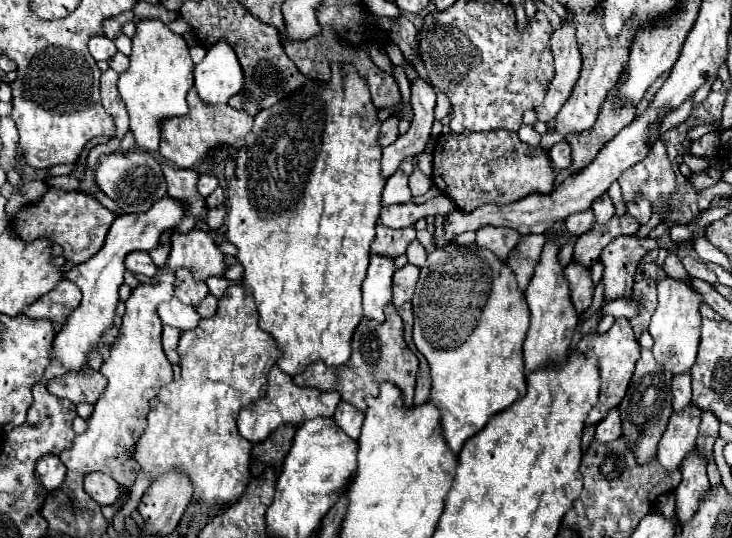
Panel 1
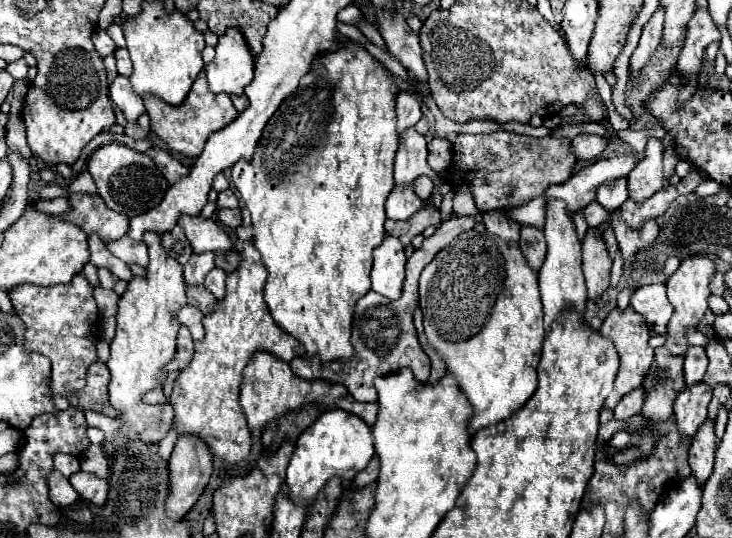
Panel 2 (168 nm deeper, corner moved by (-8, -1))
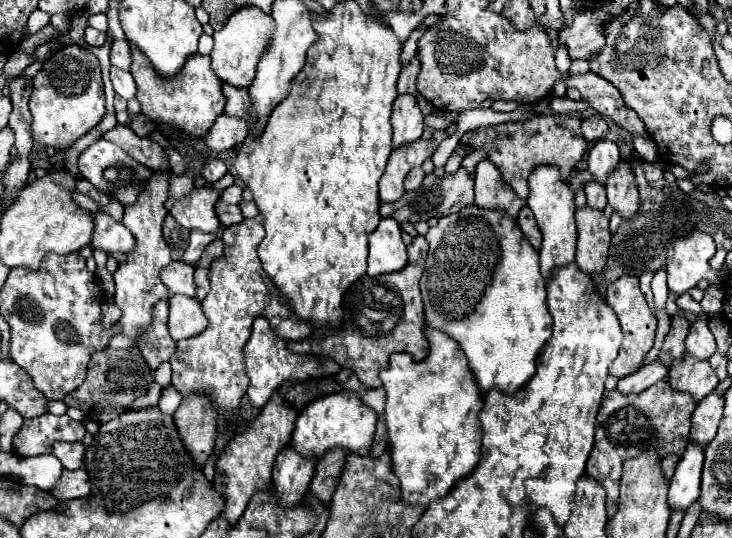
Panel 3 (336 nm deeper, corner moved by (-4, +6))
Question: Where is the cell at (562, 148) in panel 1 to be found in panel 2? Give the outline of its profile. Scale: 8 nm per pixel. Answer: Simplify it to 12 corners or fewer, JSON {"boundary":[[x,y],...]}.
{"boundary":[[580,133],[572,139],[572,149],[580,161],[598,157],[608,139]]}

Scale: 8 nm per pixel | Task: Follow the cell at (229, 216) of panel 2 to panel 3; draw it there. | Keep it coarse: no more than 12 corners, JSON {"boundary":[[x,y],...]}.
{"boundary":[[216,202],[218,220],[224,226],[240,224],[242,212],[234,204]]}

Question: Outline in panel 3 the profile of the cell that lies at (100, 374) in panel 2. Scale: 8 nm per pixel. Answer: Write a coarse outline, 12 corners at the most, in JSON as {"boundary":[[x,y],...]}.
{"boundary":[[92,354],[64,398],[88,418],[118,418],[154,378],[142,354]]}

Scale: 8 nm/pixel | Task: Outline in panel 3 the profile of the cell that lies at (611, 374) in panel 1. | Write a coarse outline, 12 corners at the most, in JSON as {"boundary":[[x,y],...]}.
{"boundary":[[636,276],[608,286],[624,342],[610,374],[624,378],[654,346],[656,316]]}

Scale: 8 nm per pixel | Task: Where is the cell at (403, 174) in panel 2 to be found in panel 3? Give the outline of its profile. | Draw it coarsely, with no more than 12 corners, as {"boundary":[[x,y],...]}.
{"boundary":[[414,96],[394,100],[392,146],[416,142],[424,114]]}

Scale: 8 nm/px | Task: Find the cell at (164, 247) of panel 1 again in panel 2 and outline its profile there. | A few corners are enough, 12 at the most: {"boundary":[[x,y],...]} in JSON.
{"boundary":[[180,225],[162,235],[162,245],[180,265],[192,255]]}

